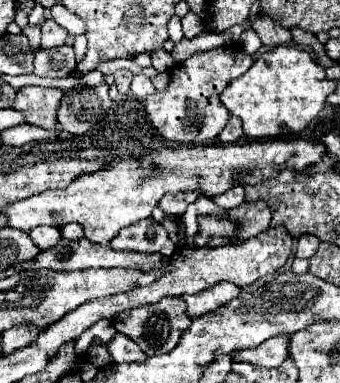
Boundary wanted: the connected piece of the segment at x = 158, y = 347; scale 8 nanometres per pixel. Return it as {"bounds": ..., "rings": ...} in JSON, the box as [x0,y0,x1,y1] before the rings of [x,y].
{"bounds":[114,298,192,356],"rings":[[[162,298],[162,302],[154,306],[140,306],[118,314],[114,318],[114,328],[132,338],[146,356],[156,356],[170,352],[178,344],[180,336],[188,330],[190,322],[192,320],[186,318],[186,304],[180,298]]]}

